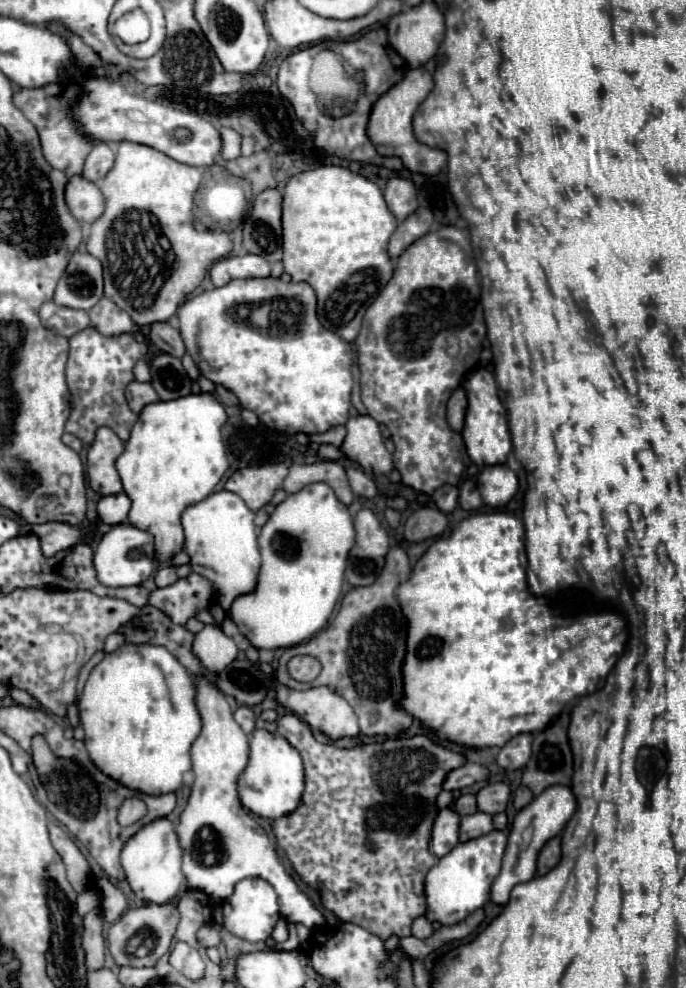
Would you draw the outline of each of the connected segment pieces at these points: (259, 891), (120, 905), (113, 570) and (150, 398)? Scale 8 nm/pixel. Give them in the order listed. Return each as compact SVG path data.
M261 878L241 880L235 886L235 892L229 896L227 904L223 904L223 916L225 916L223 926L237 938L247 942L267 940L271 936L275 922L279 920L279 906L277 906L277 896L273 886Z
M97 878L97 890L101 892L101 908L103 908L103 918L107 922L115 922L125 910L127 910L127 900L121 894L121 890L117 890L111 882Z
M117 524L99 540L93 554L93 566L103 586L109 588L137 586L145 582L155 570L153 558L155 558L155 546L153 546L153 536L149 532L143 532L131 524Z
M135 380L135 382L131 382L131 384L127 386L125 396L127 396L129 408L131 408L135 414L139 414L147 404L159 402L159 396L157 396L157 392L153 390L153 386L151 386L151 384L137 382L137 380Z

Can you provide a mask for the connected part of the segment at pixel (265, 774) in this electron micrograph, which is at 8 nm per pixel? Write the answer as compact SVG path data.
M257 730L249 738L251 754L245 772L239 778L239 796L245 808L255 816L277 820L291 814L301 804L301 794L305 788L301 754L279 734L269 734L267 730Z

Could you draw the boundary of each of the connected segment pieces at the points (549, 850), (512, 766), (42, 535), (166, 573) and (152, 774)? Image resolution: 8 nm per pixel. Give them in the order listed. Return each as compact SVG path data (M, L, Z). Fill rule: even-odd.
M559 836L557 838L551 838L539 852L539 858L537 858L537 874L543 876L547 874L553 866L557 866L557 862L561 860L561 840Z
M519 734L511 738L497 754L497 766L501 770L519 770L527 764L531 758L531 744L533 736L531 734Z
M47 522L47 524L39 524L39 526L23 524L19 530L19 536L25 536L25 534L37 534L37 538L41 542L41 552L45 554L45 558L51 558L57 552L79 544L81 538L85 536L85 534L81 534L79 528L61 524L61 522Z
M161 566L157 576L155 576L155 586L169 586L169 584L175 584L177 582L177 572L175 572L175 566Z
M125 644L121 646L119 650L107 654L97 666L95 670L91 672L91 676L87 678L87 684L83 688L83 694L77 702L77 708L79 708L79 714L81 714L81 726L85 730L85 746L89 750L89 756L93 758L95 766L111 776L113 780L121 782L123 786L127 788L133 788L133 790L139 790L139 792L145 792L145 794L169 794L169 792L175 792L181 784L183 784L183 774L191 770L191 758L189 758L189 750L191 750L191 744L195 742L195 738L199 736L201 732L201 716L199 716L199 710L197 710L197 704L195 704L195 684L193 684L193 678L189 676L189 672L173 660L173 656L163 648L163 646L149 646L149 644L141 644L141 646L133 646L133 644ZM161 664L163 666L177 666L177 698L175 694L171 694L169 690L169 684L167 684L167 676L165 672L161 670Z

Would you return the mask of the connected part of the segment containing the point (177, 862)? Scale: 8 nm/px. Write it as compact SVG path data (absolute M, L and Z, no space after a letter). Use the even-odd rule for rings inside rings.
M157 818L129 838L121 852L121 864L127 874L127 882L137 896L141 896L145 902L169 902L179 894L183 884L181 856L183 850L179 846L173 822L167 818Z

